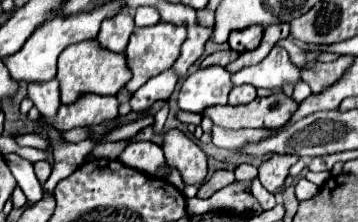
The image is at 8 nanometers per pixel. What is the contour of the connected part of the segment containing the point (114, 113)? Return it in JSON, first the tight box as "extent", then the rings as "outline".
{"extent":[54,95,118,131],"outline":[[[84,95],[76,105],[60,105],[58,115],[54,117],[54,127],[60,131],[68,131],[72,127],[86,127],[104,123],[118,117],[118,101],[116,97],[100,97],[100,95]]]}

